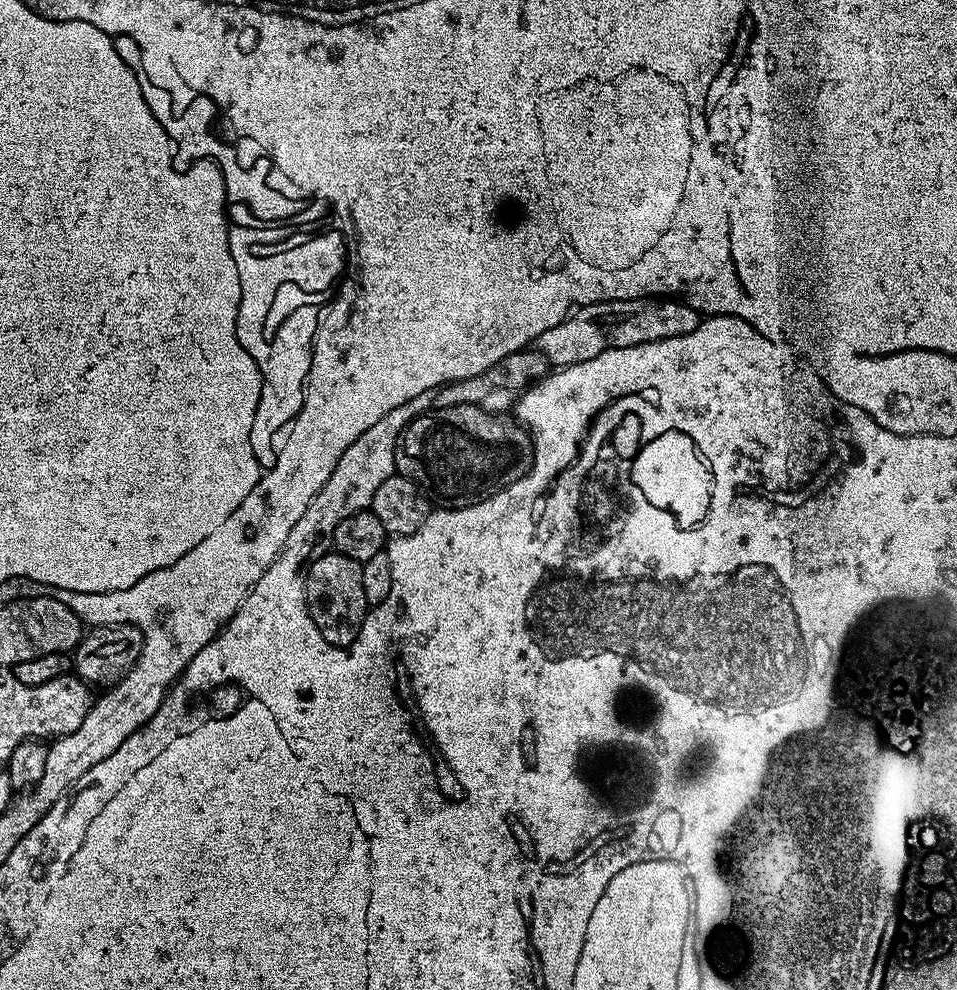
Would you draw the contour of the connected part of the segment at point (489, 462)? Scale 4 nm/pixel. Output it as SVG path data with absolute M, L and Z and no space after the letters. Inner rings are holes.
M463 404L462 406L433 407L421 416L415 416L411 422L400 431L400 437L394 450L396 472L419 484L420 491L429 501L440 506L463 506L477 504L480 500L509 488L518 478L527 474L532 467L533 437L523 424L517 422L511 415L495 416L480 408L479 404Z

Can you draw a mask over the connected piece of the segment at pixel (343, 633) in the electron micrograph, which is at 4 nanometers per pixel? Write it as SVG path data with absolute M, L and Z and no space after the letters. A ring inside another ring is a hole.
M328 550L325 556L317 555L307 565L303 590L305 609L320 637L336 650L347 649L355 643L370 611L366 590L362 590L362 566L359 562L335 550Z

